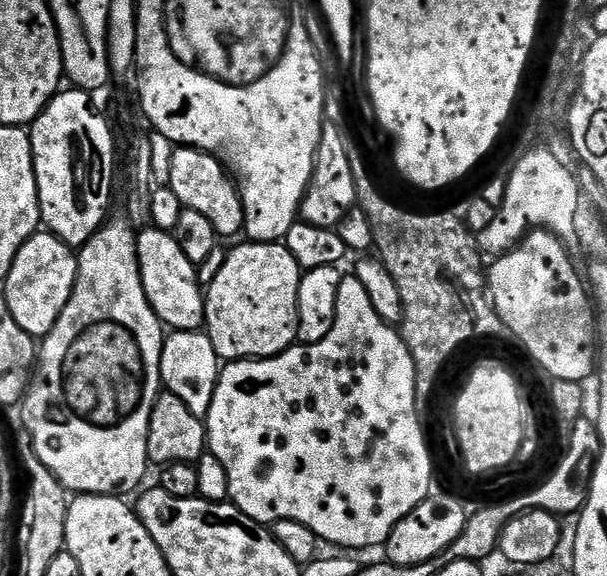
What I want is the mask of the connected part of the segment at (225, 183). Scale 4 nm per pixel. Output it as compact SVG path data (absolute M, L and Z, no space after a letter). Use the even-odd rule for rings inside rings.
M179 147L174 151L168 181L169 188L176 193L186 208L197 210L199 214L205 215L213 223L216 234L220 238L233 237L238 232L240 234L246 226L246 207L244 198L239 194L238 184L229 171L216 158L194 147ZM225 199L228 199L228 205L233 207L233 213L223 207L221 202Z

